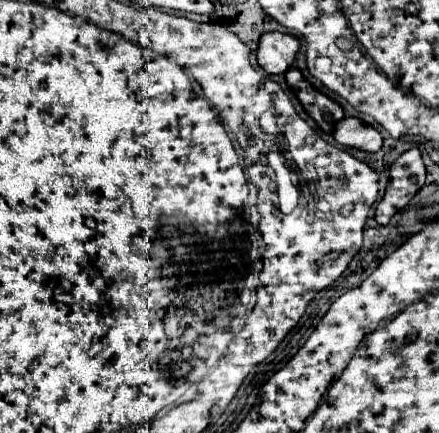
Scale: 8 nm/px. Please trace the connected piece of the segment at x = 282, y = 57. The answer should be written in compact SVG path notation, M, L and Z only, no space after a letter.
M267 32L259 40L257 62L269 74L283 74L295 60L299 40L283 32Z

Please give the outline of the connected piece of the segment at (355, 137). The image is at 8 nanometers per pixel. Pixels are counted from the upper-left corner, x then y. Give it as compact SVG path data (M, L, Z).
M351 116L339 120L333 136L339 144L365 150L365 152L377 152L383 144L381 134L373 126L361 122L359 118L351 118Z

